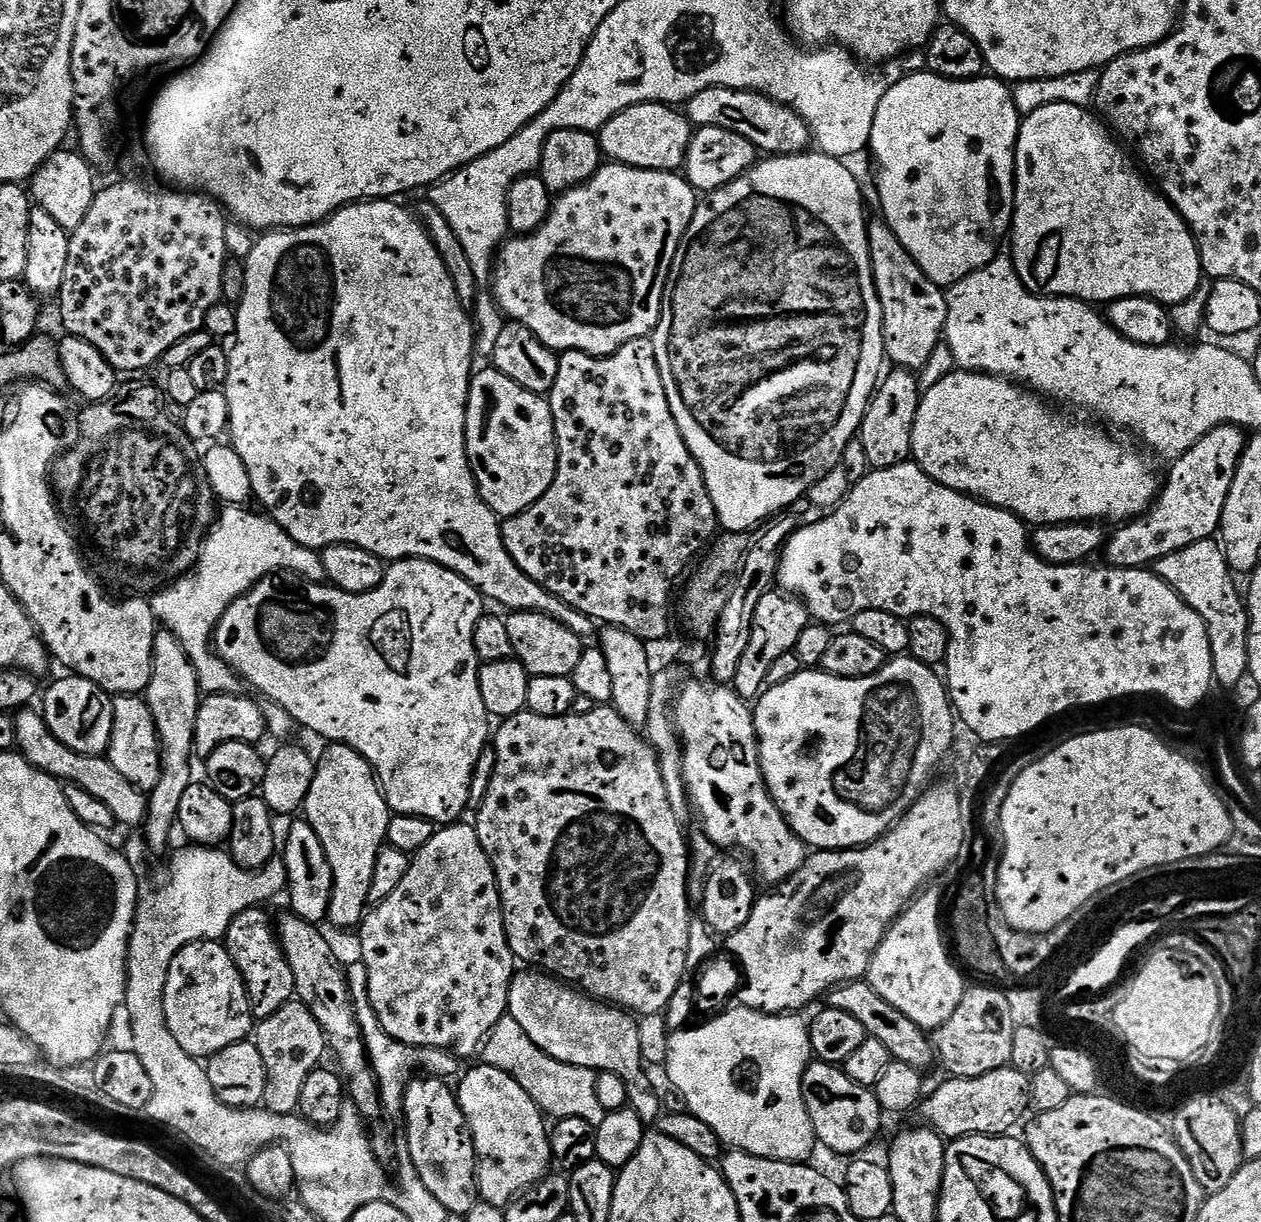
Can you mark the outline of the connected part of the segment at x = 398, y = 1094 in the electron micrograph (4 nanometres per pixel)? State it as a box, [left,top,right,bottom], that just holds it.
[346,962,458,1113]

